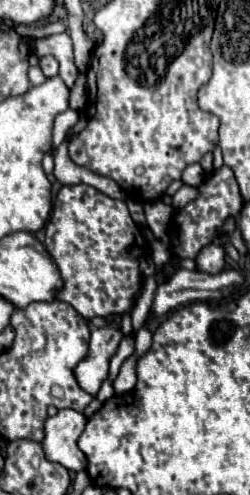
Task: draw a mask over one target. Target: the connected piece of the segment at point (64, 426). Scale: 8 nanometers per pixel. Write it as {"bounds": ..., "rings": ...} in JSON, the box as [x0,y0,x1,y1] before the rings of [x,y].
{"bounds":[43,408,87,472],"rings":[[[71,408],[59,410],[55,418],[47,418],[45,440],[43,440],[45,458],[73,472],[85,470],[87,460],[85,460],[85,454],[77,446],[77,440],[81,432],[85,430],[85,424],[87,424],[85,416]]]}

